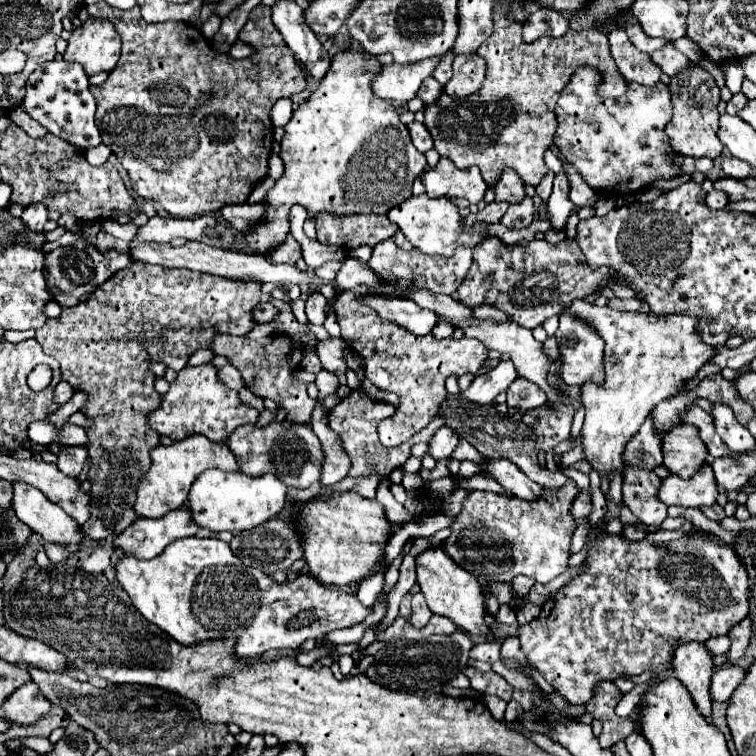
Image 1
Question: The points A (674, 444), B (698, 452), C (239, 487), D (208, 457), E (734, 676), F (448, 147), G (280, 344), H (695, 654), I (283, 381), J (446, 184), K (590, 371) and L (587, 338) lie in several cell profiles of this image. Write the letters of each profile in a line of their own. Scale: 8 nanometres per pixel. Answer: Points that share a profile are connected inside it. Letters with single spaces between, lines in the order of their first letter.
A B
C
D
E
F
G I
H
J
K L

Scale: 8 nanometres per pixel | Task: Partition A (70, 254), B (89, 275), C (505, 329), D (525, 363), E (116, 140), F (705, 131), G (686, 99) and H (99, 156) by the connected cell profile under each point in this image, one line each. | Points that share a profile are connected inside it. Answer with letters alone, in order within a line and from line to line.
A B
C D
E
F G
H

